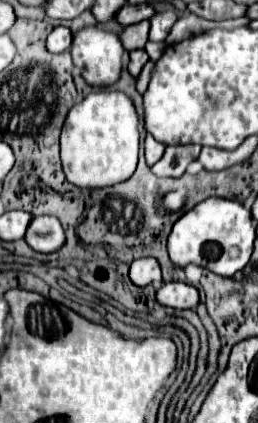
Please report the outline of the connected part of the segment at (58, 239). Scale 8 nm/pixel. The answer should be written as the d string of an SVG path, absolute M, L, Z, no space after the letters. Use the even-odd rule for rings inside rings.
M38 216L30 222L26 232L26 242L32 250L50 254L62 248L64 244L64 230L54 216Z

